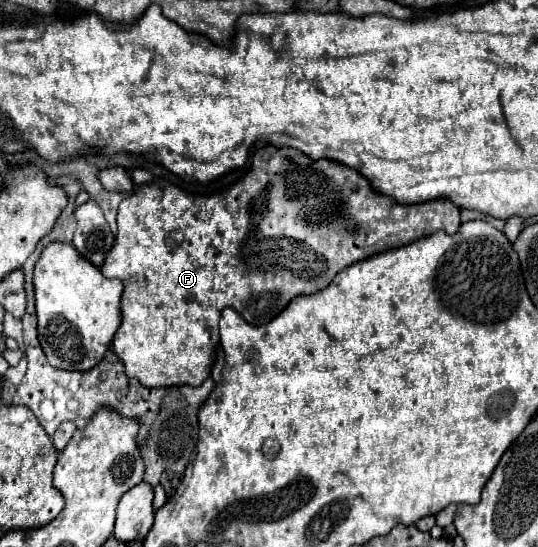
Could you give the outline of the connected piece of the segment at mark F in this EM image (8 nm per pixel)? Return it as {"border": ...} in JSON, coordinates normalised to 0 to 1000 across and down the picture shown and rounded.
{"border":[[[493,265],[493,269],[481,269],[474,276],[474,283],[467,291],[467,309],[459,313],[459,320],[414,353],[348,356],[333,342],[325,342],[322,335],[314,335],[307,327],[277,335],[277,338],[262,338],[251,353],[243,353],[240,360],[232,360],[221,371],[217,411],[221,411],[221,419],[217,419],[214,448],[206,452],[206,459],[195,470],[195,481],[188,484],[188,499],[195,506],[217,506],[232,521],[232,532],[229,532],[229,590],[214,609],[210,642],[229,660],[236,686],[251,689],[270,707],[318,707],[318,704],[370,707],[388,689],[392,671],[400,664],[400,645],[403,645],[409,633],[407,585],[411,569],[418,561],[433,561],[444,576],[452,576],[452,583],[459,583],[470,594],[493,594],[511,576],[519,576],[541,554],[545,543],[578,539],[578,536],[589,536],[589,532],[604,528],[634,492],[641,492],[641,488],[649,488],[649,484],[656,484],[671,473],[682,473],[690,466],[701,466],[701,463],[757,448],[771,437],[794,433],[809,422],[846,426],[857,411],[857,400],[853,400],[853,378],[842,375],[838,367],[797,367],[797,371],[775,371],[775,375],[742,375],[727,360],[701,356],[690,346],[686,331],[675,320],[667,320],[660,309],[649,309],[634,298],[608,294],[608,291],[582,294],[552,272],[537,272],[537,269],[511,272],[504,265]]]}

